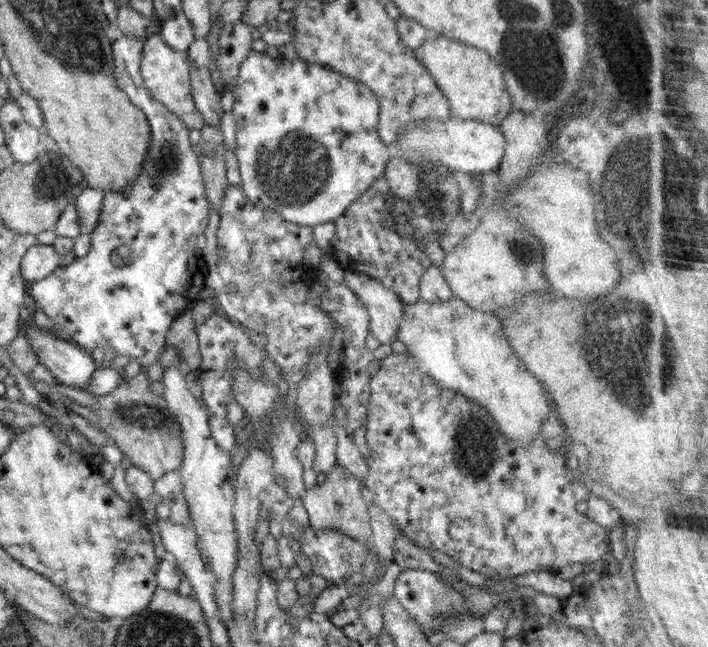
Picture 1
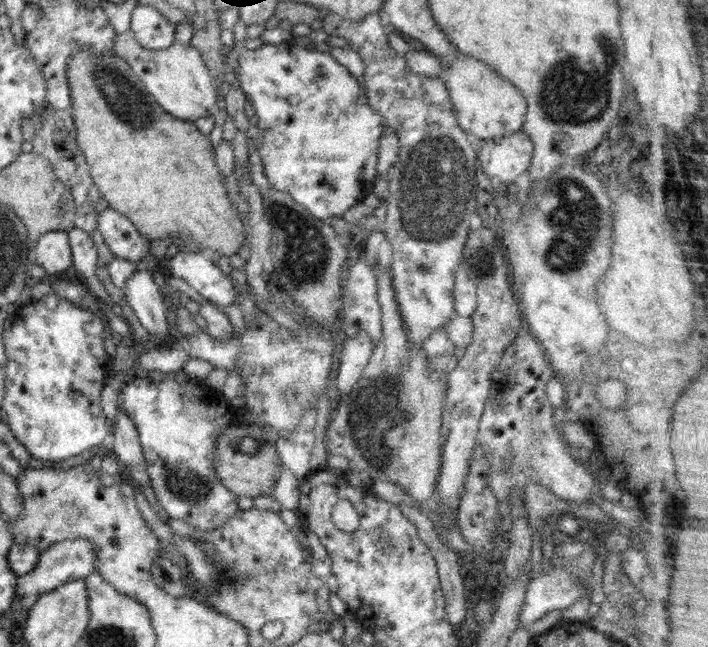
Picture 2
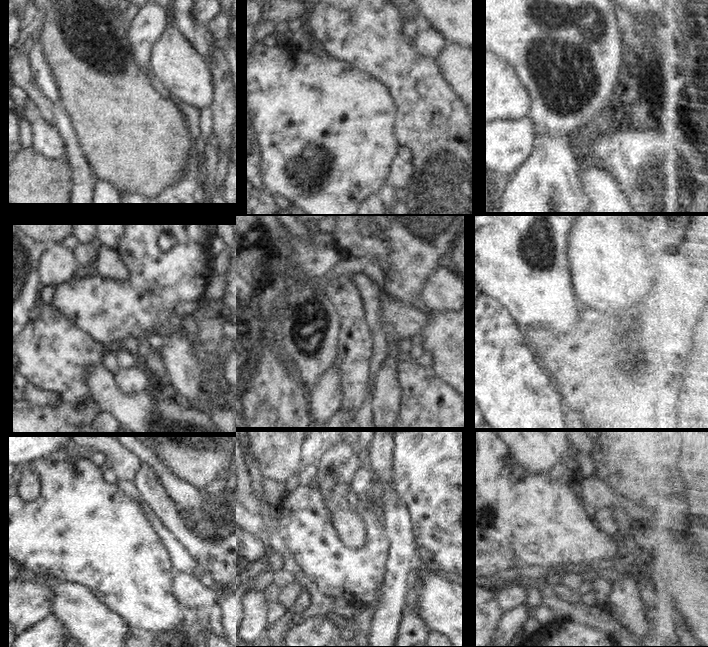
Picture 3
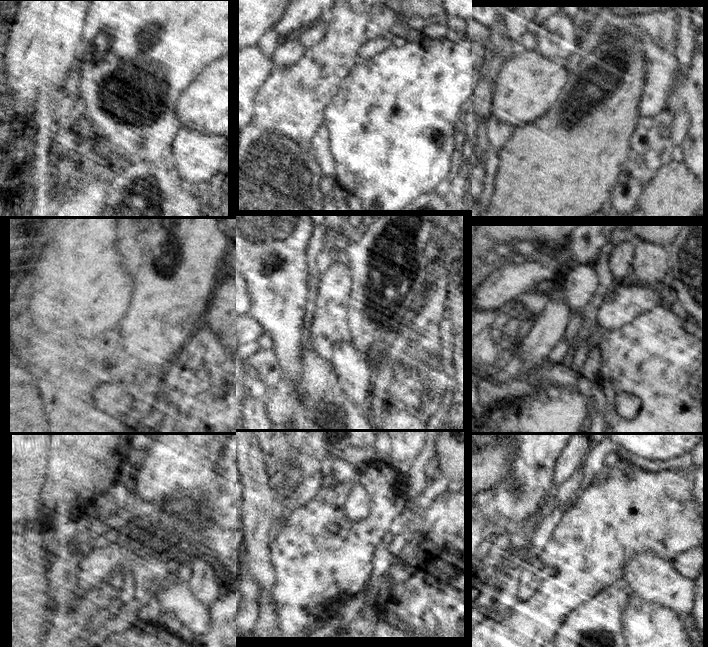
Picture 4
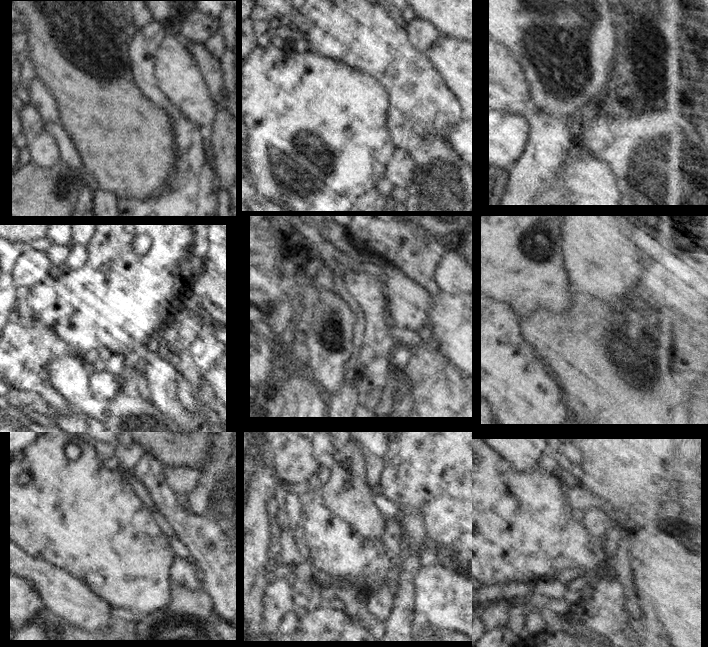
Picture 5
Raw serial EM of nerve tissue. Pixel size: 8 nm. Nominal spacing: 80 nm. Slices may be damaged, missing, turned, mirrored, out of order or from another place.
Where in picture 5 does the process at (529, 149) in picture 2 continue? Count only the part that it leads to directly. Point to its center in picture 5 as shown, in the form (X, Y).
(498, 138)

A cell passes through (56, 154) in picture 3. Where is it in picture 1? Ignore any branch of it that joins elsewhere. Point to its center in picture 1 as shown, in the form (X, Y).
(28, 144)

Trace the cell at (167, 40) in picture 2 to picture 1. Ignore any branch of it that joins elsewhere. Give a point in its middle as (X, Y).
(163, 216)

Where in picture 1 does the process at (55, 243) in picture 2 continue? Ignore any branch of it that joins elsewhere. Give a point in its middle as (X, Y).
(41, 262)

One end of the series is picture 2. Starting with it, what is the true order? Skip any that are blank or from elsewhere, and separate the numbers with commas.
2, 4, 3, 5, 1

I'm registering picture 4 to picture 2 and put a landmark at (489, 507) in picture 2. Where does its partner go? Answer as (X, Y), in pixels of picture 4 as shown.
(229, 511)

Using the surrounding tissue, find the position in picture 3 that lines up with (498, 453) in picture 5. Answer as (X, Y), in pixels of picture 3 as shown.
(508, 444)

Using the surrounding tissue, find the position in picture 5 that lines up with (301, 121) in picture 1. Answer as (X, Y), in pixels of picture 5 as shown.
(307, 116)

